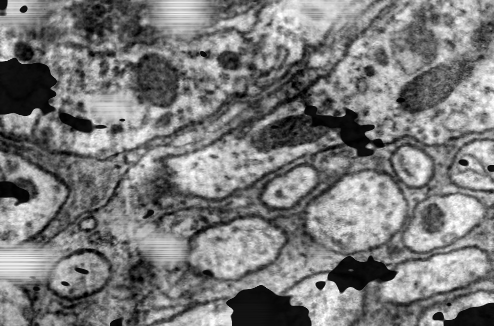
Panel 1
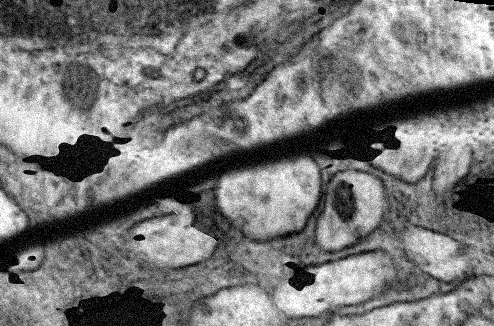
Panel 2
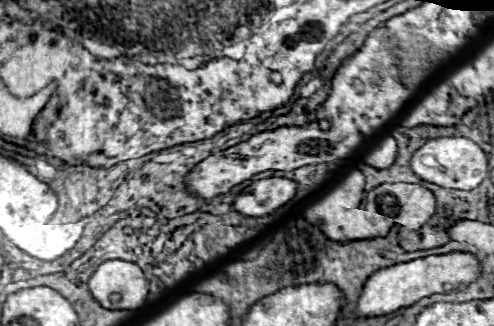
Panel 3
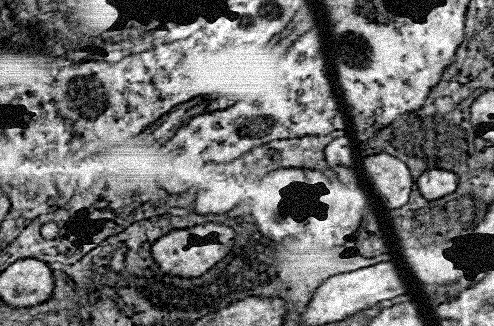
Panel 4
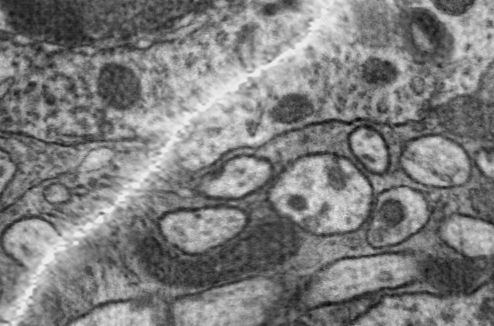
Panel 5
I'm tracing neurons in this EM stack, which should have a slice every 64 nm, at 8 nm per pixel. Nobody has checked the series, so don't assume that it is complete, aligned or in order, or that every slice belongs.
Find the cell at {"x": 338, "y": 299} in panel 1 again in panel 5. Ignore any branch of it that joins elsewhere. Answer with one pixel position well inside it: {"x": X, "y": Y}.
{"x": 229, "y": 313}

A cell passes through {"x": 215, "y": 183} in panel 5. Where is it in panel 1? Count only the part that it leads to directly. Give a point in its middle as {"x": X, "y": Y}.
{"x": 283, "y": 192}

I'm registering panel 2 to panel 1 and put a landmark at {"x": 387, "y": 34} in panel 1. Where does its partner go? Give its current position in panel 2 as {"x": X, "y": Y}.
{"x": 309, "y": 61}

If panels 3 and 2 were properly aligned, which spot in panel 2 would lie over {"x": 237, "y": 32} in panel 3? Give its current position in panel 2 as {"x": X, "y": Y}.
{"x": 169, "y": 30}

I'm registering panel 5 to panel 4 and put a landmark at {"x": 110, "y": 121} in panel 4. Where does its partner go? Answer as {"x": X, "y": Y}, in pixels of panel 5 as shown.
{"x": 138, "y": 111}

